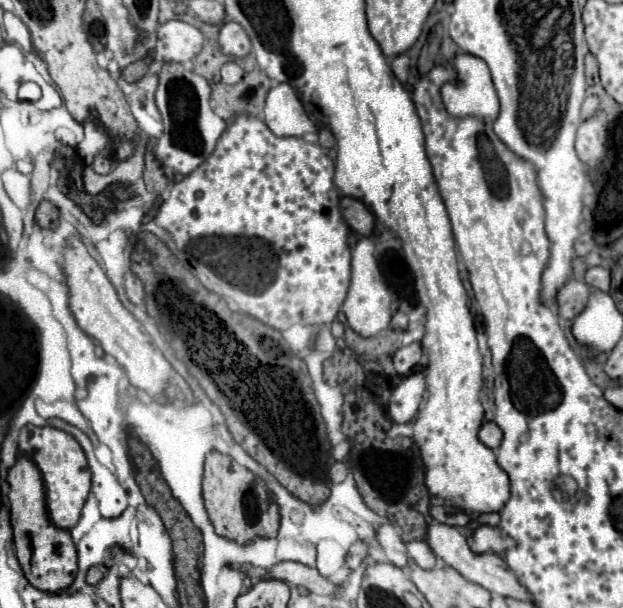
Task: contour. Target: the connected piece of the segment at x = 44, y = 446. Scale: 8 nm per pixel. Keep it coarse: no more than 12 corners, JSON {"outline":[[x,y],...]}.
{"outline":[[28,424],[18,450],[42,474],[50,520],[70,530],[90,494],[80,444]]}

